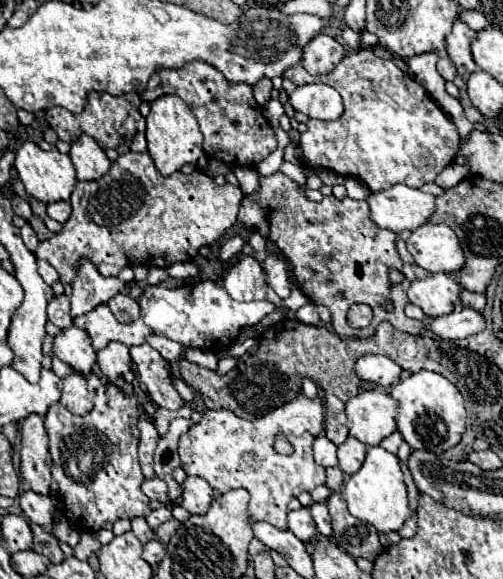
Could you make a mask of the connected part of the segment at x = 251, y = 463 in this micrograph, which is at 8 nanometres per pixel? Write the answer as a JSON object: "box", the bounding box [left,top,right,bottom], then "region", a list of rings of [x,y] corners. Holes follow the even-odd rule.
{"box":[179,395,325,529],"region":[[[297,395],[291,403],[285,403],[257,421],[245,421],[227,409],[205,411],[203,419],[193,425],[179,439],[181,467],[187,475],[203,477],[215,497],[231,489],[247,489],[251,495],[249,517],[253,523],[267,521],[277,529],[287,529],[289,501],[303,491],[313,491],[317,485],[325,485],[325,467],[313,459],[313,441],[323,431],[323,401]],[[283,435],[293,445],[291,455],[279,455],[273,447],[275,437]]]}

